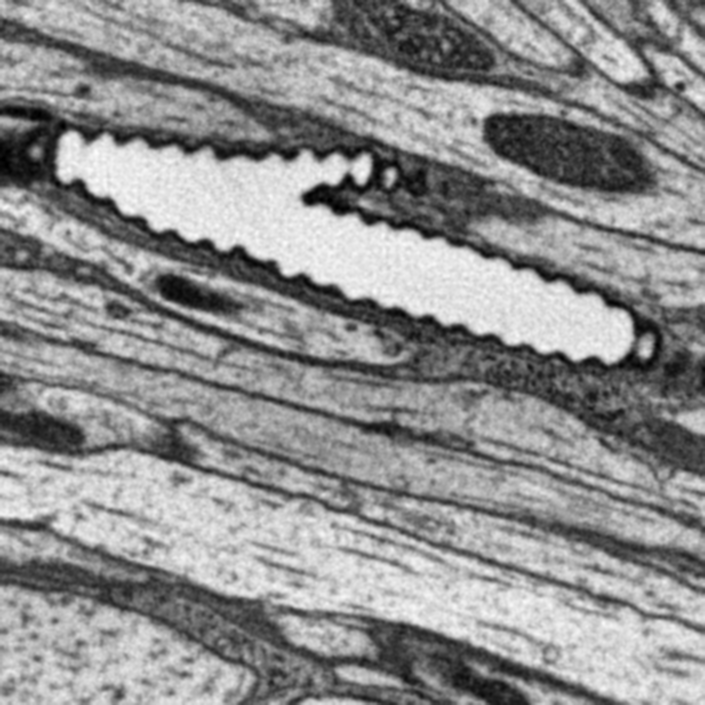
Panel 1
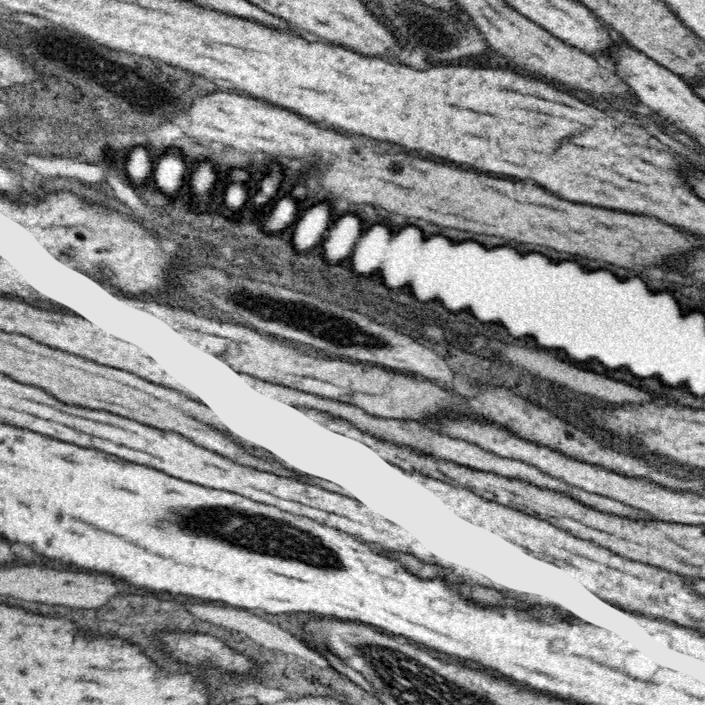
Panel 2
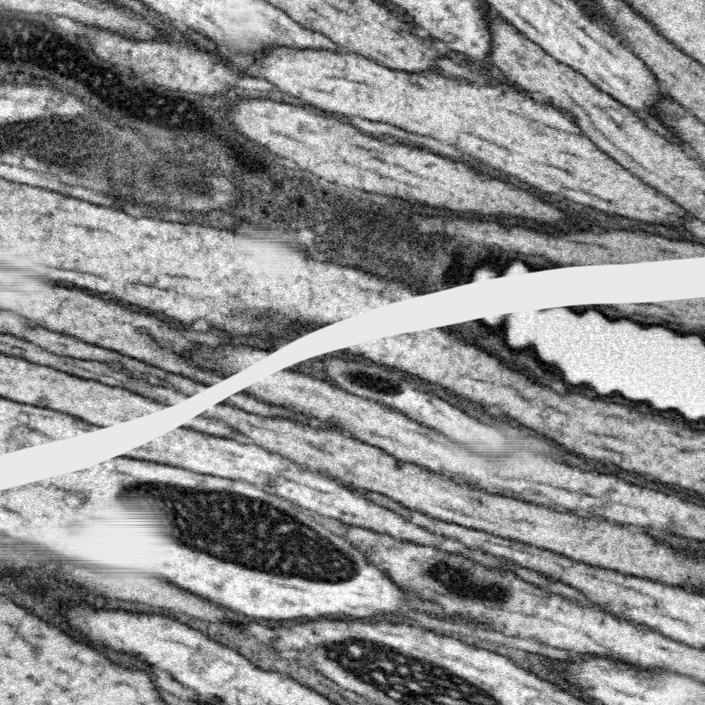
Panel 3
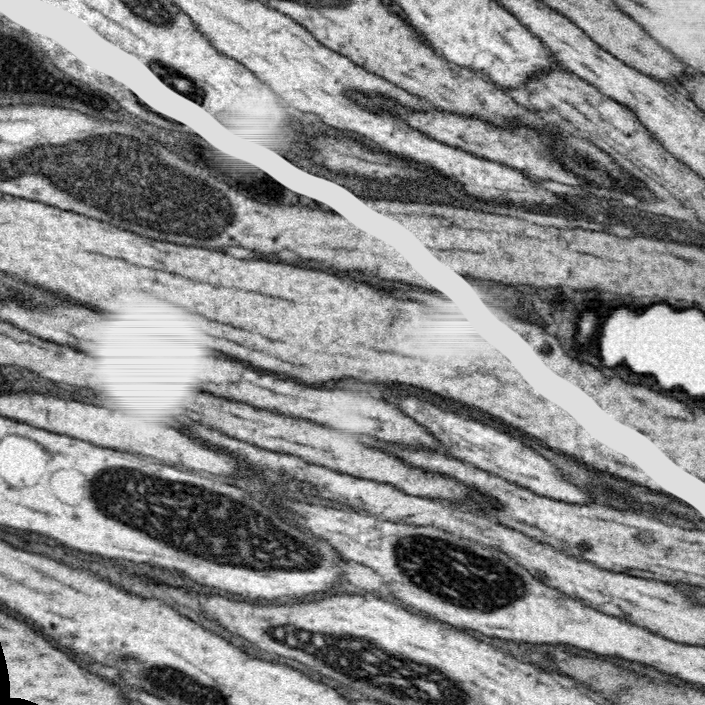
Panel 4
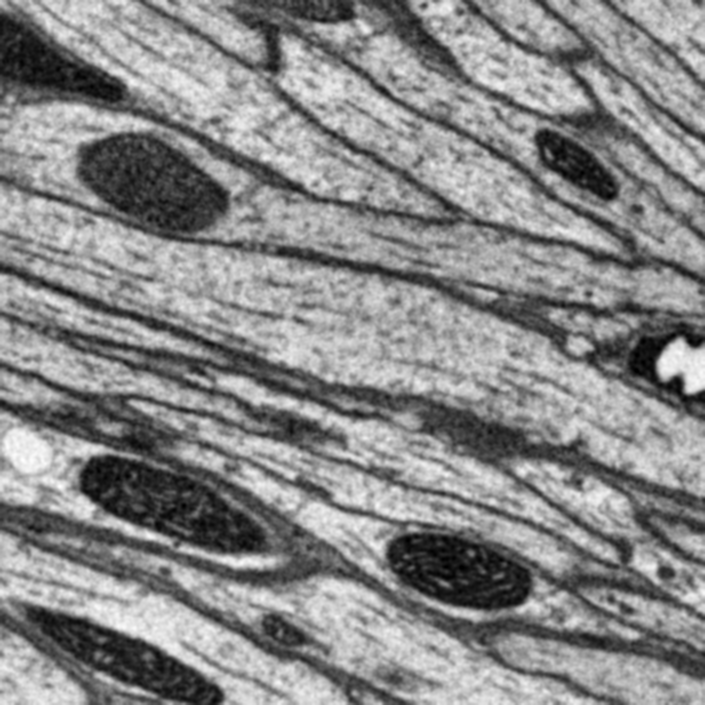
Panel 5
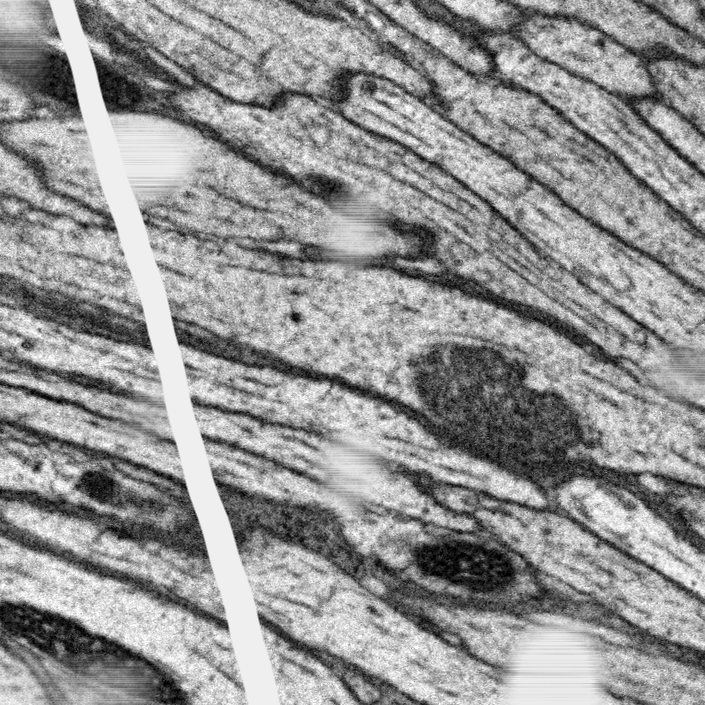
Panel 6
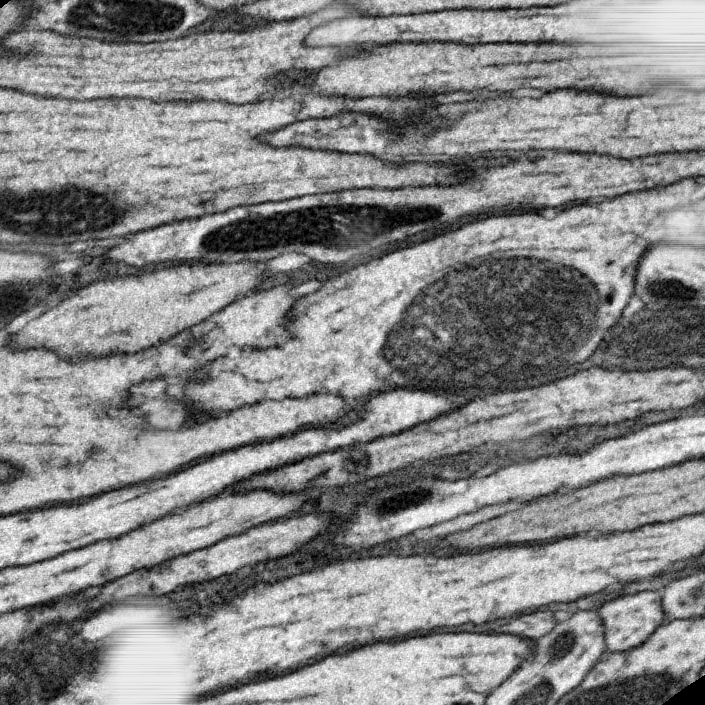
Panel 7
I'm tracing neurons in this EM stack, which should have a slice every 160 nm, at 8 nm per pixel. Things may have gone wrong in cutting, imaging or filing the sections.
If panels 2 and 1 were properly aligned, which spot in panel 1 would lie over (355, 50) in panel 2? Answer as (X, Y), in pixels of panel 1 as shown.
(350, 58)

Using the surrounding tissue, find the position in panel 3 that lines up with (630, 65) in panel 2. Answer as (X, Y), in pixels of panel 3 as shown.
(622, 73)

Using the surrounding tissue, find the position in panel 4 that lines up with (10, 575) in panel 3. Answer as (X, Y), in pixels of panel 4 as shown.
(1, 569)

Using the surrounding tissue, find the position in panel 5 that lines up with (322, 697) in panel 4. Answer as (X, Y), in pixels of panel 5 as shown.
(326, 691)

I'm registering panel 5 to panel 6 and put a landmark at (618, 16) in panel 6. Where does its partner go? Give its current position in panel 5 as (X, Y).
(602, 21)

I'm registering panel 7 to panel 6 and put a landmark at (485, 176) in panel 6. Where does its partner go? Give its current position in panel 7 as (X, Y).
(345, 140)

